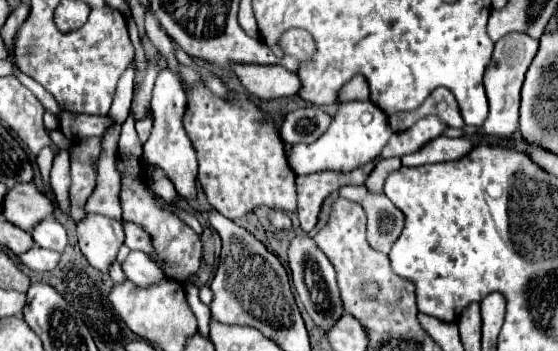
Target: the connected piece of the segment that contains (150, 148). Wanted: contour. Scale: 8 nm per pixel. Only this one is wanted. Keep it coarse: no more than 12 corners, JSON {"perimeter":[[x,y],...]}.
{"perimeter":[[176,74],[154,84],[154,128],[144,162],[196,198],[198,160],[184,132],[186,94]]}

